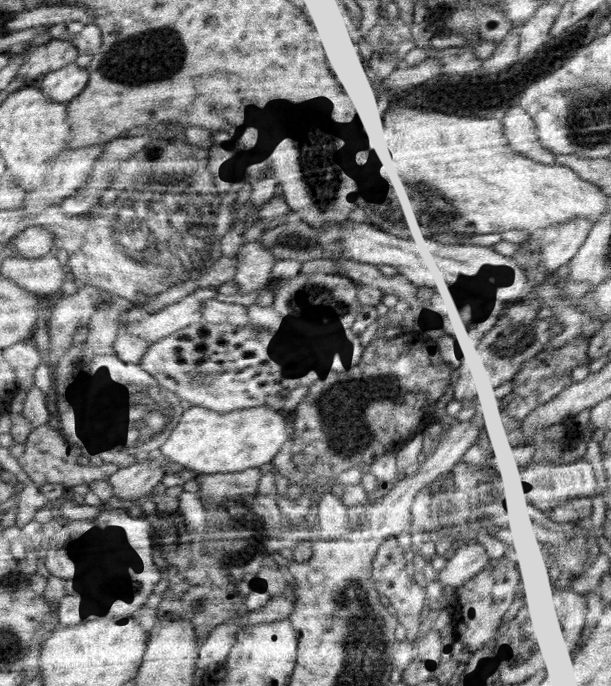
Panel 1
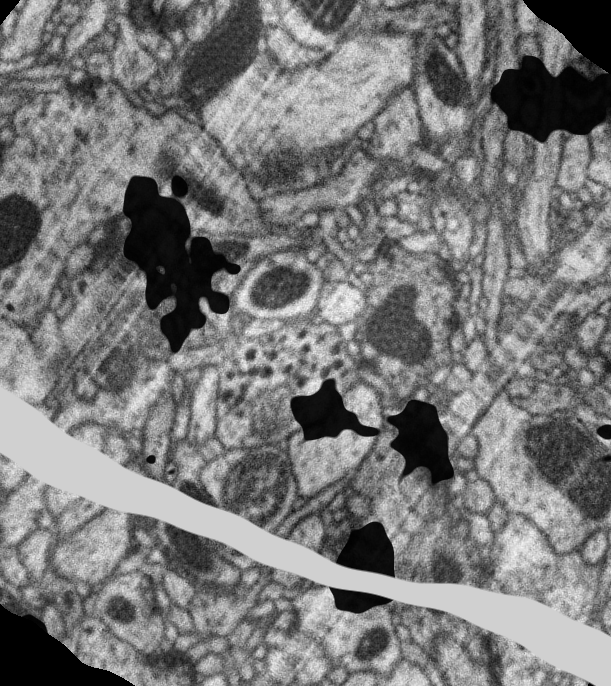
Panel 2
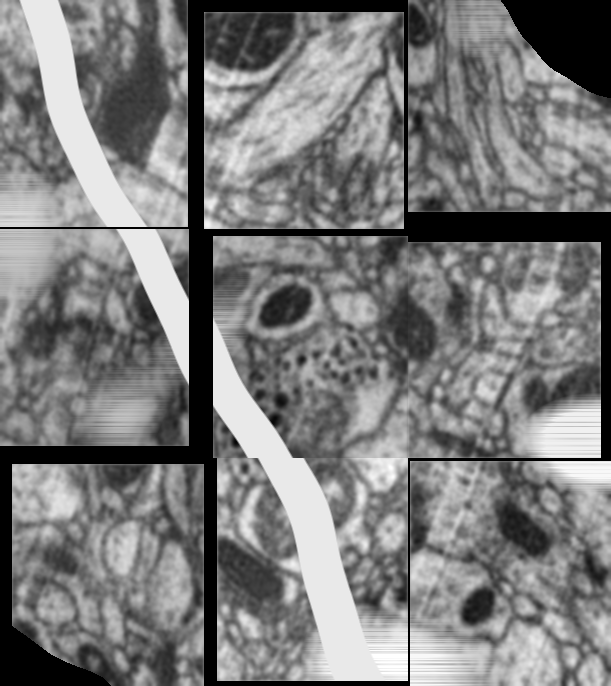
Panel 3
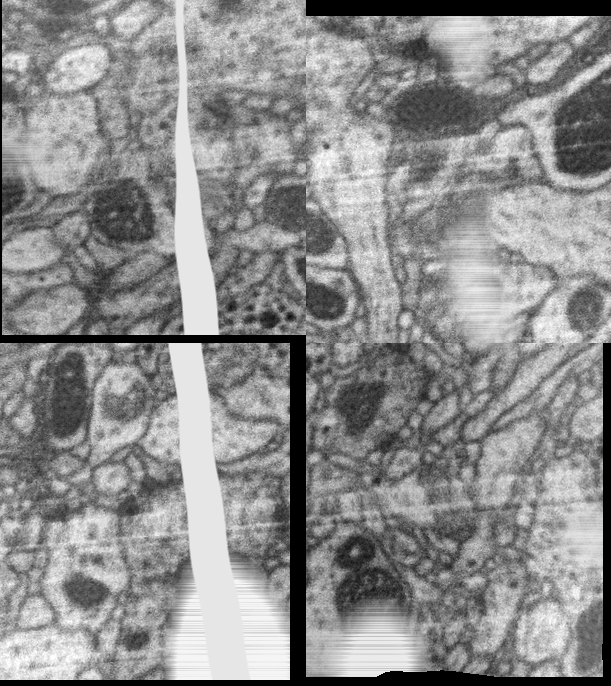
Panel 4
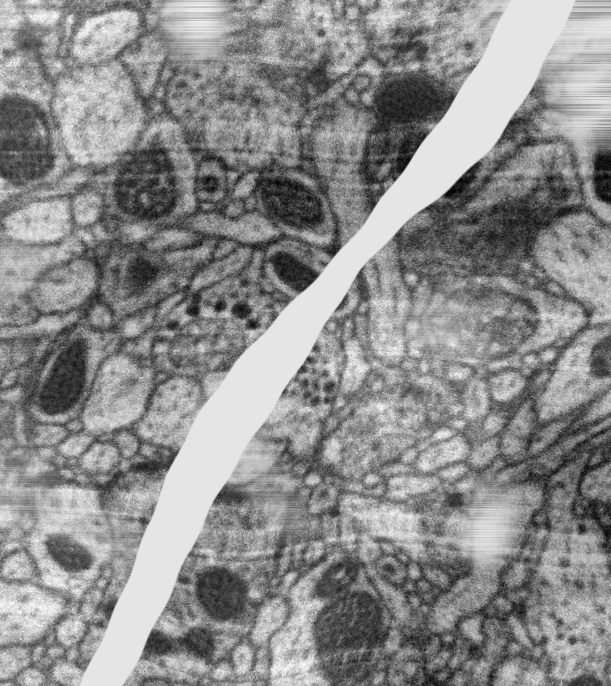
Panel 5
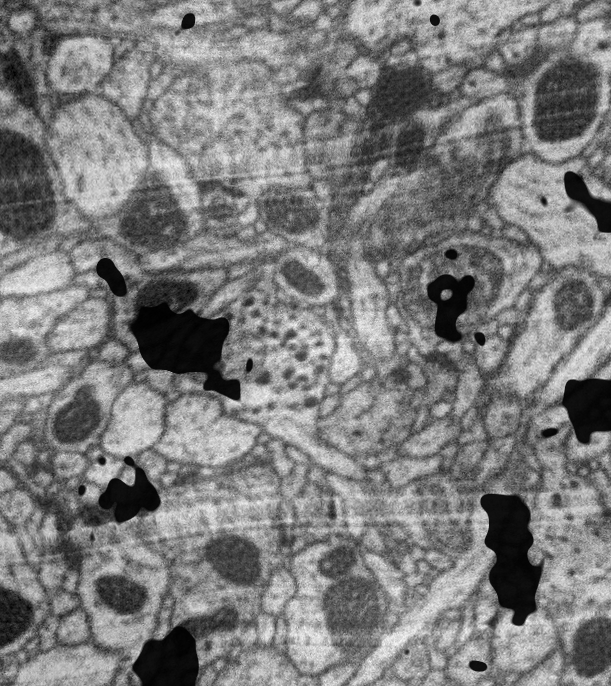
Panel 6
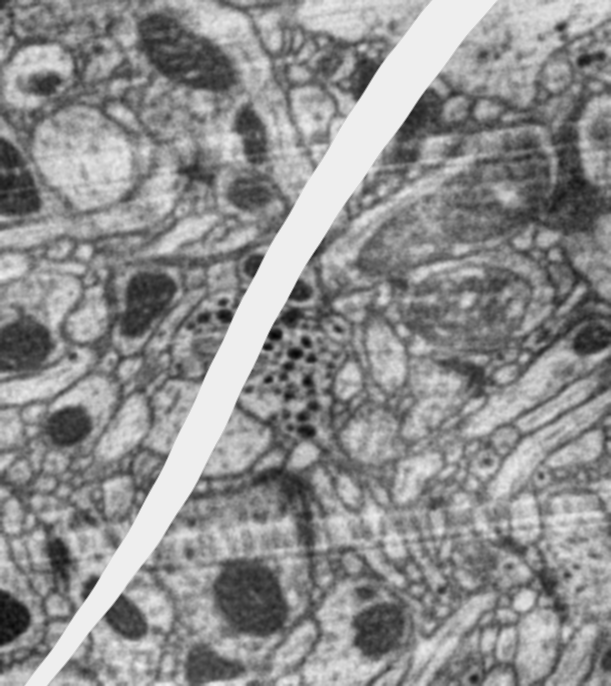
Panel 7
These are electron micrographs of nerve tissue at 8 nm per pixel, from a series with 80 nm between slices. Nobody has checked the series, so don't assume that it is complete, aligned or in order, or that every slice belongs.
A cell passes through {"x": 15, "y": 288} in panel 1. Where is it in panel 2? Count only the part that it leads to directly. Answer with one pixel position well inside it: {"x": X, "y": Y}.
{"x": 90, "y": 555}

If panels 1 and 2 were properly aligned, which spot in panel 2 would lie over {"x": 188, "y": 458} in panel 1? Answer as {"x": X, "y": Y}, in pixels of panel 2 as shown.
{"x": 329, "y": 477}

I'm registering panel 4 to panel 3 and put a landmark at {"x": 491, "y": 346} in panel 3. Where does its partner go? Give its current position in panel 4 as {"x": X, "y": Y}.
{"x": 373, "y": 487}

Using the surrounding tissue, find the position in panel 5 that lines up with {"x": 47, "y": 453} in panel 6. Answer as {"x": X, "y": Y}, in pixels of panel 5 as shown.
{"x": 23, "y": 420}

